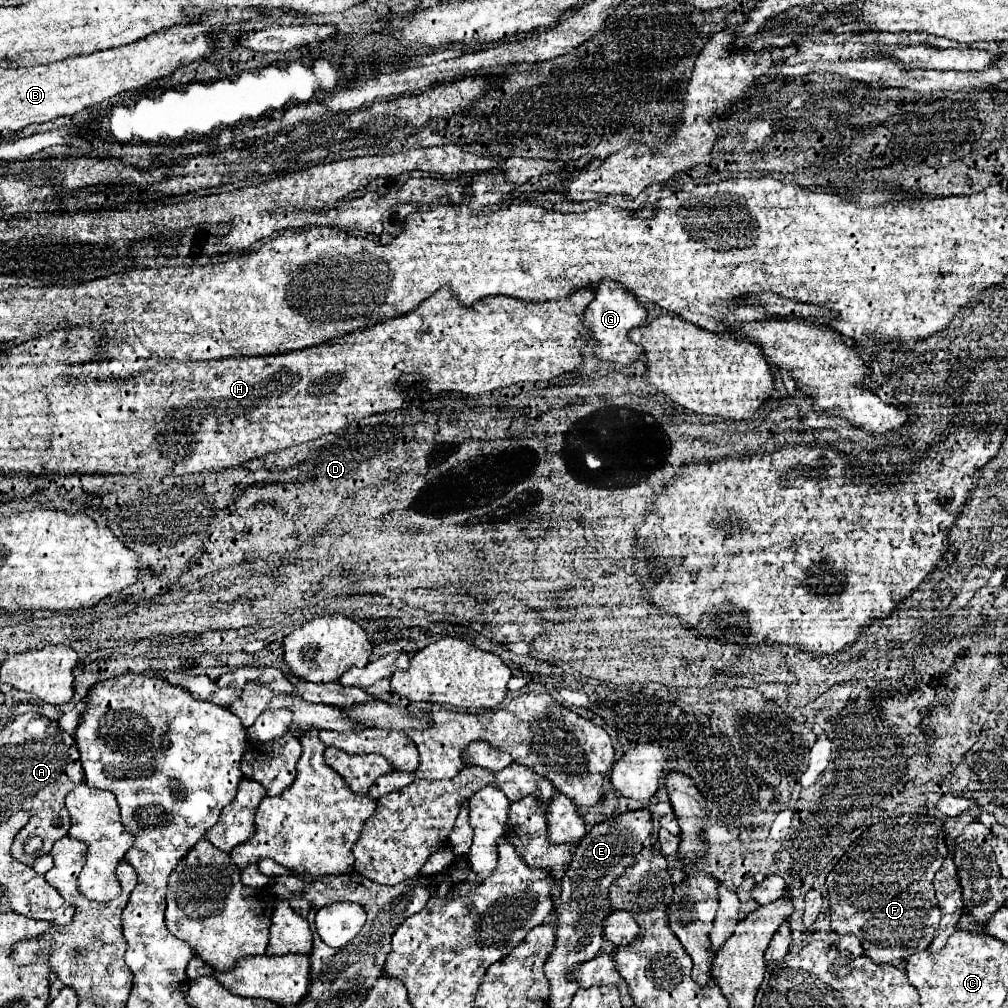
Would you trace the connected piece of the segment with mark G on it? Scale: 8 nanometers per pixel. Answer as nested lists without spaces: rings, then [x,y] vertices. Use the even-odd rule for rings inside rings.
[[[601,282],[593,302],[585,308],[585,316],[583,316],[583,322],[591,330],[591,336],[595,340],[593,354],[603,362],[615,362],[621,366],[629,366],[639,358],[643,358],[645,354],[643,348],[631,342],[629,332],[631,328],[645,324],[645,316],[647,312],[643,304],[637,298],[633,298],[633,294],[629,294],[623,286],[617,286],[617,282]]]

